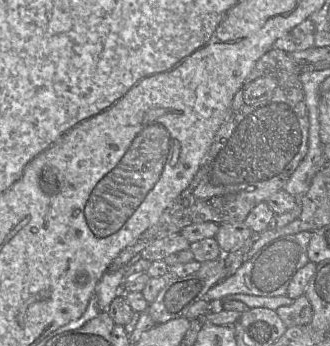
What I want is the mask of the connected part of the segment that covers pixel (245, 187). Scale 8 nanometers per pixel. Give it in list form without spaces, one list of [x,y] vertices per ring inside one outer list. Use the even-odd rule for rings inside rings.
[[[275,47],[257,61],[242,86],[235,93],[227,118],[218,129],[207,155],[190,184],[163,212],[157,223],[144,231],[119,253],[108,270],[122,269],[153,242],[180,233],[185,226],[200,222],[214,222],[218,225],[226,222],[244,222],[249,212],[257,204],[266,202],[273,193],[284,188],[308,151],[309,118],[300,74],[301,67],[293,60],[290,53]],[[259,77],[272,78],[276,83],[275,91],[271,97],[264,101],[256,102],[253,105],[246,104],[244,92],[249,84]]]

